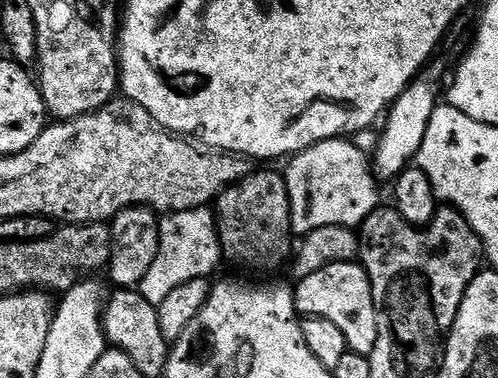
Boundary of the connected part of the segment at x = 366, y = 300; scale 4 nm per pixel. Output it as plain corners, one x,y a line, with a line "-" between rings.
331,264
322,270
314,270
314,274
298,282
294,288
297,313
304,318
317,316
334,322
334,326
346,334
346,342
351,351
371,357
378,342
378,318
374,310
370,278
365,274
363,264

